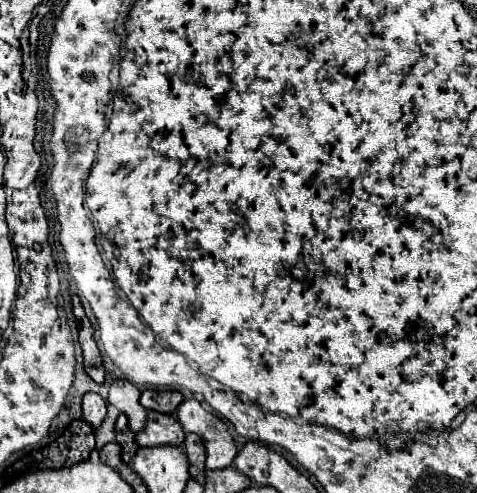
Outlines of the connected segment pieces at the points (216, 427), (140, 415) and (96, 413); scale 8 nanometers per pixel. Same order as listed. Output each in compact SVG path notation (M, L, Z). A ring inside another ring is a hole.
M185 399L175 415L185 433L191 431L203 437L207 449L207 469L221 469L233 463L237 445L227 425L217 415L205 411L197 399Z
M125 379L113 381L113 385L109 389L109 397L107 397L107 401L111 405L115 405L121 413L125 413L129 417L129 429L133 433L139 433L147 421L147 411L139 403L139 397L141 397L141 391Z
M87 393L83 397L83 419L91 427L99 427L107 415L107 401L99 393Z

